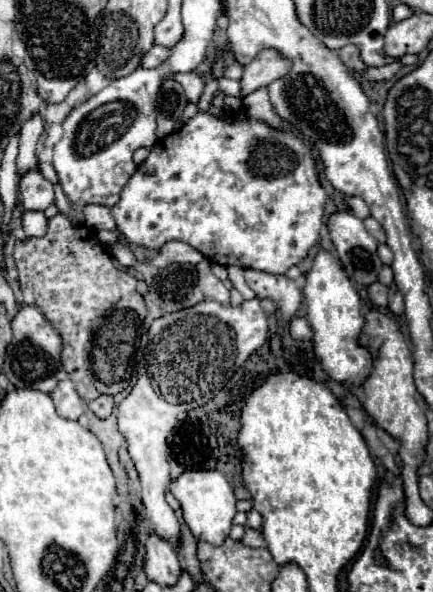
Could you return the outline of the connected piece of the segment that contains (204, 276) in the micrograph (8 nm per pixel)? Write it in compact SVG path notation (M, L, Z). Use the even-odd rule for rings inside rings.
M202 261L202 263L200 263L198 285L200 285L200 291L204 293L206 299L214 299L214 301L218 301L218 303L222 303L222 305L230 305L228 287L210 271L208 261Z

